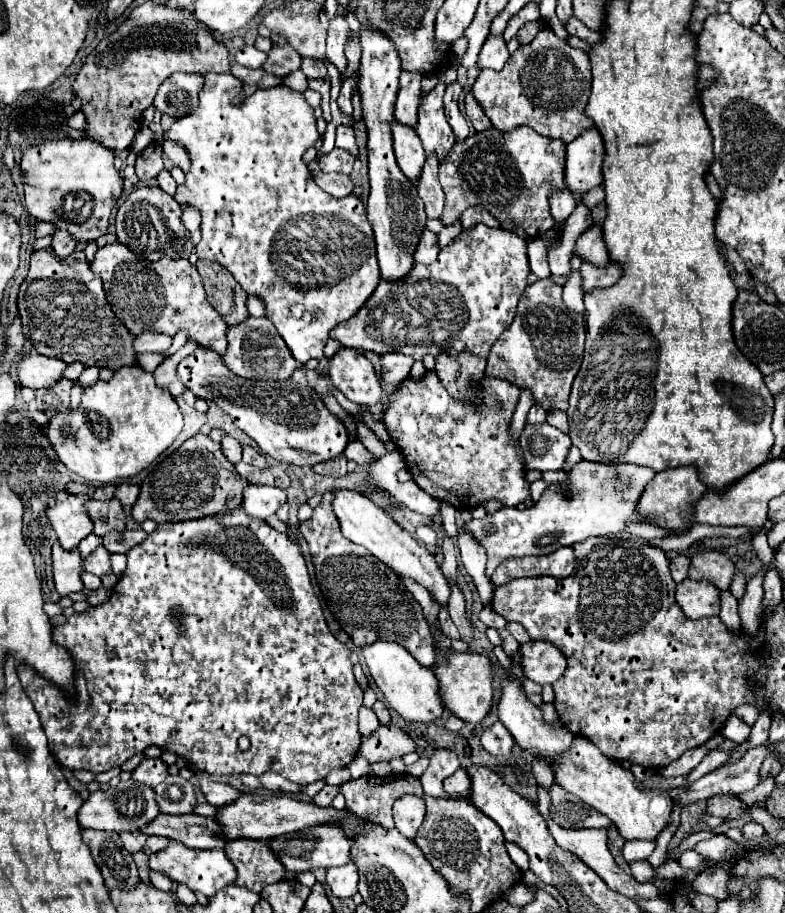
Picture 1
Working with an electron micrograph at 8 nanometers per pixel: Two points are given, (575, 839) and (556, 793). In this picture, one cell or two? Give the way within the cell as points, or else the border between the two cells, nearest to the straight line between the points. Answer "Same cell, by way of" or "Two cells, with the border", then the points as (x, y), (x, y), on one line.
Two cells, with the border (549, 791), (550, 798), (552, 798), (550, 814), (556, 824), (564, 828), (605, 828), (608, 830)

